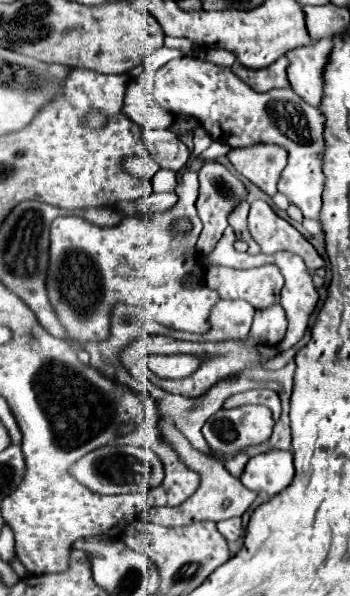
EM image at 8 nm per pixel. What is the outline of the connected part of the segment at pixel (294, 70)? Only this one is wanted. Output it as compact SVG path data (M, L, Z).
M332 39L302 45L288 53L288 81L292 91L310 105L318 105L322 99L322 71L332 49Z

